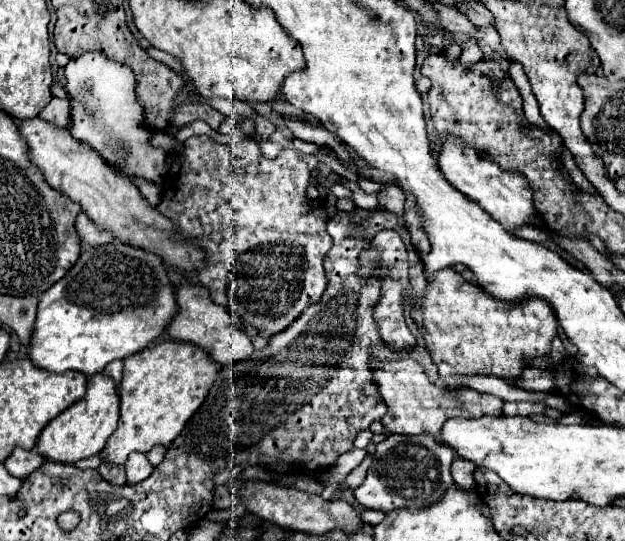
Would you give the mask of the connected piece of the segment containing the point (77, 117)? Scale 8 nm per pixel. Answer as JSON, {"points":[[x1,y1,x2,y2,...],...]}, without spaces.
{"points":[[89,52,81,58,71,58,65,66,67,92,71,94,73,136,89,142,105,160,117,164,125,176,143,176,151,182,161,182,165,176,167,152,147,146,149,132,141,124,141,104,135,98,135,76,131,68,107,60,99,52]]}

